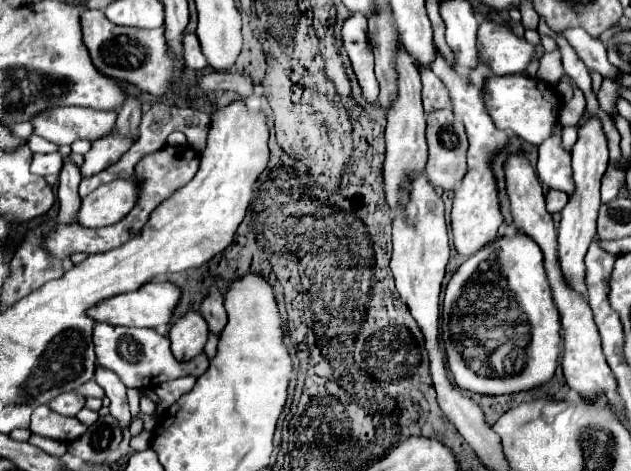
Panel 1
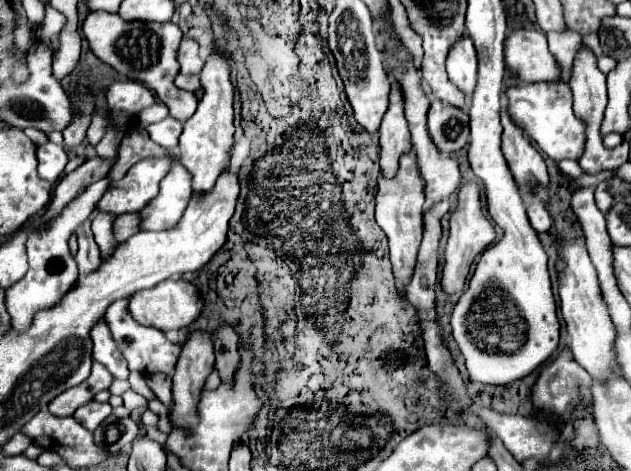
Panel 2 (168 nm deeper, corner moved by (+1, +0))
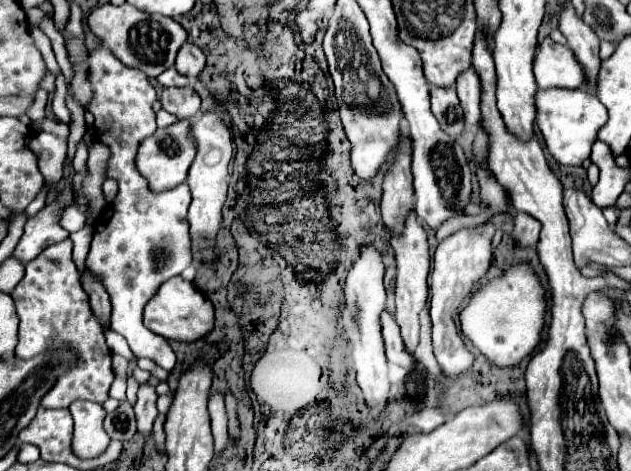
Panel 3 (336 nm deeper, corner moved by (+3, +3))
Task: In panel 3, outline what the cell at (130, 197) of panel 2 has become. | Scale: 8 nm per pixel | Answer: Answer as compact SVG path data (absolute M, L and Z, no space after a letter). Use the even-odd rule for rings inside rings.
M176 120L166 128L158 128L152 136L142 140L136 156L136 166L144 178L148 178L152 190L170 190L186 180L190 164L196 156L196 142L192 138L192 122L190 120Z

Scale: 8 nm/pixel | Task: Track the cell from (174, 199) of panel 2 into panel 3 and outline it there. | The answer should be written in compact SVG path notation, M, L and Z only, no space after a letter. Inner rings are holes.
M100 46L88 52L86 58L88 80L92 84L92 100L88 110L94 114L96 136L102 144L110 148L110 158L106 166L106 180L102 184L102 194L110 208L104 208L94 224L94 238L90 252L86 256L86 268L100 278L112 302L112 330L122 334L136 358L150 358L164 370L172 370L176 364L176 354L168 342L148 330L142 322L144 306L158 292L160 284L168 278L180 274L192 264L190 234L188 234L188 204L190 190L188 184L164 192L152 192L146 178L140 176L136 168L136 148L138 144L156 132L156 114L152 102L156 100L156 90L148 76L136 68L124 66L114 54Z

